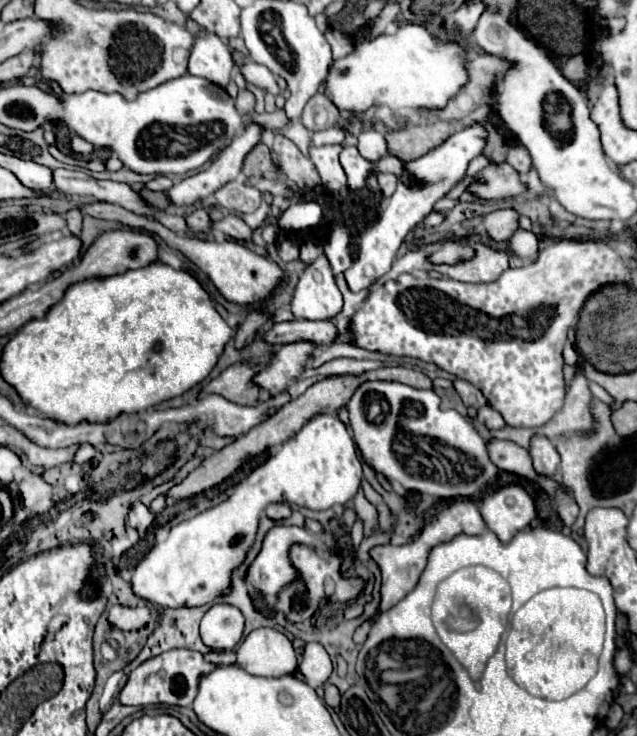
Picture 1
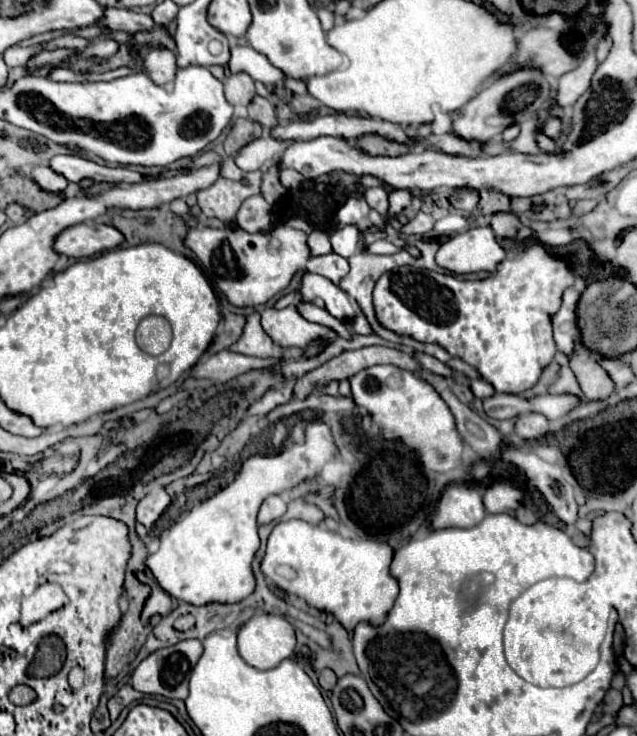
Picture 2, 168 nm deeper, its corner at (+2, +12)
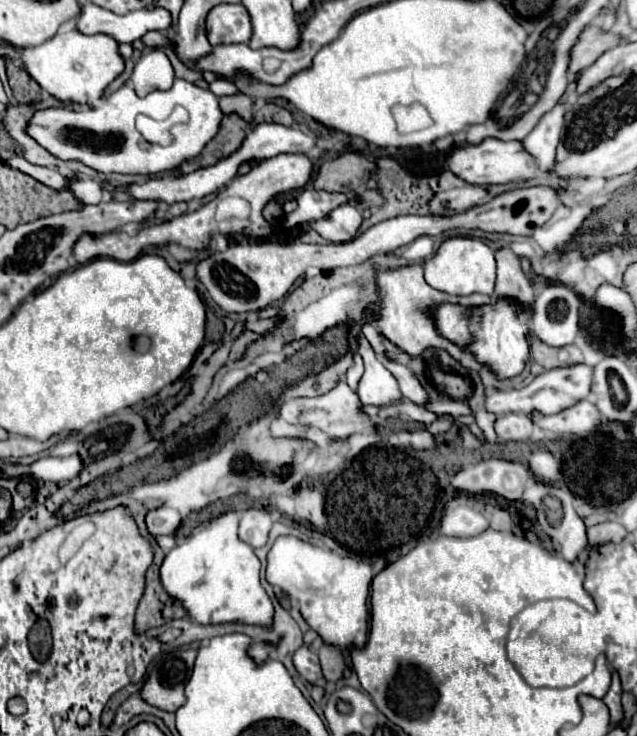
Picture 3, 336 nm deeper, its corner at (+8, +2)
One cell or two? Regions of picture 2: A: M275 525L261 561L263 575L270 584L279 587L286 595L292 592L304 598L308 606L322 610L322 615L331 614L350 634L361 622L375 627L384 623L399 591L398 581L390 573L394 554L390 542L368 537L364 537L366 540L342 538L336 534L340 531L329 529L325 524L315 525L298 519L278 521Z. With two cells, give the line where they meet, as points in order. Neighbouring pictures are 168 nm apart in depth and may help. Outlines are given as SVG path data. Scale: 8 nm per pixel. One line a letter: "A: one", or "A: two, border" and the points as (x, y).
A: one

